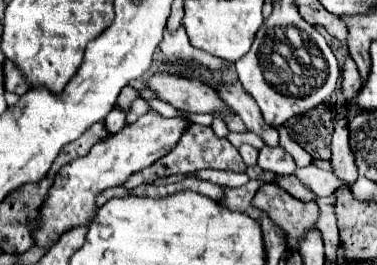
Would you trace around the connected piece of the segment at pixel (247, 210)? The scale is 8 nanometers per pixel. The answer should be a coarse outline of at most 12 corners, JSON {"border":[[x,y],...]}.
{"border":[[249,181],[243,187],[223,187],[221,207],[241,211],[257,221],[257,209],[251,207],[261,181]]}

